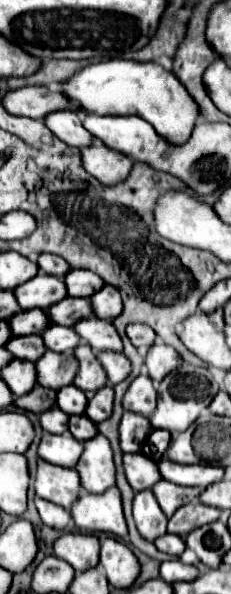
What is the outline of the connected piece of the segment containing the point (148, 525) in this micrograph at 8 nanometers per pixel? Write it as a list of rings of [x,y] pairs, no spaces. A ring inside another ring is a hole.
[[[150,489],[136,493],[136,497],[134,497],[134,521],[136,521],[140,535],[148,541],[154,541],[166,533],[168,517],[162,513],[162,509],[156,503],[156,497]]]

